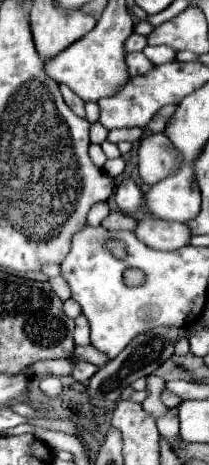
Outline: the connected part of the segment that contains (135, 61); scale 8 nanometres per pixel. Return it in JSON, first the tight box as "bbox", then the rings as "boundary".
{"bbox":[125,53,153,77],"boundary":[[[127,53],[125,63],[127,63],[127,71],[131,77],[145,75],[153,67],[153,63],[143,53]]]}

